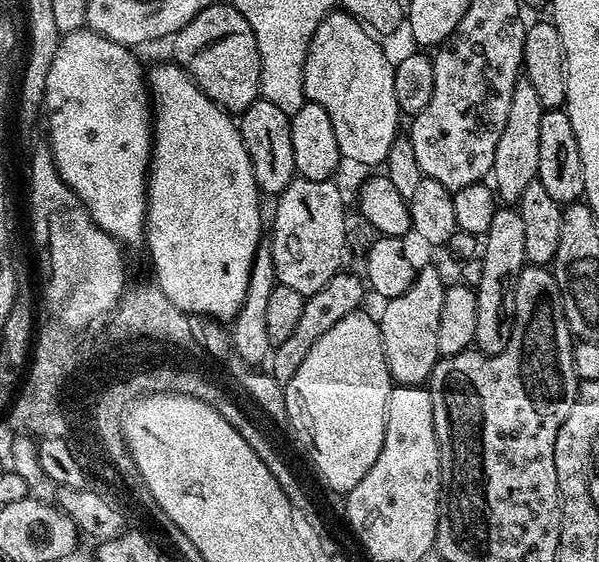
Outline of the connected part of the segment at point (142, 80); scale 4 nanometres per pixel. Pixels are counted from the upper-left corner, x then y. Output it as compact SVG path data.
M88 28L77 29L75 33L67 33L59 40L58 50L52 59L52 67L48 71L48 83L46 84L46 100L44 102L44 125L50 132L48 144L50 154L54 156L54 166L58 169L58 174L72 187L72 191L84 203L84 207L92 215L92 219L109 237L123 246L143 244L146 235L146 183L150 171L150 155L152 152L152 98L148 88L148 77L142 73L142 65L138 62L138 57L133 48L129 45L114 43L112 39L104 39L104 35L93 33Z

